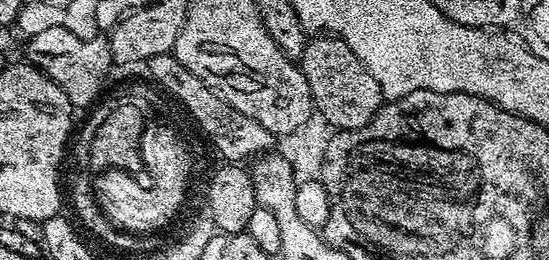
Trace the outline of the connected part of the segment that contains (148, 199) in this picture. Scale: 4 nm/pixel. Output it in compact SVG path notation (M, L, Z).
M151 118L145 125L145 129L141 133L141 149L142 149L142 158L143 162L145 163L145 166L148 168L150 166L150 171L152 174L154 174L154 185L152 187L144 187L140 182L136 181L134 178L135 176L132 176L129 172L122 171L122 170L106 170L99 172L98 174L95 174L93 176L93 182L92 182L92 189L93 189L93 200L96 199L99 207L102 209L101 214L107 218L111 223L113 223L115 226L118 226L121 230L124 230L128 233L133 234L147 234L146 231L154 231L166 224L168 224L176 215L176 213L179 211L185 197L186 193L188 191L188 185L190 183L190 177L192 175L192 155L190 153L190 149L187 145L187 143L184 141L181 133L170 123L166 123L160 119L153 119Z

